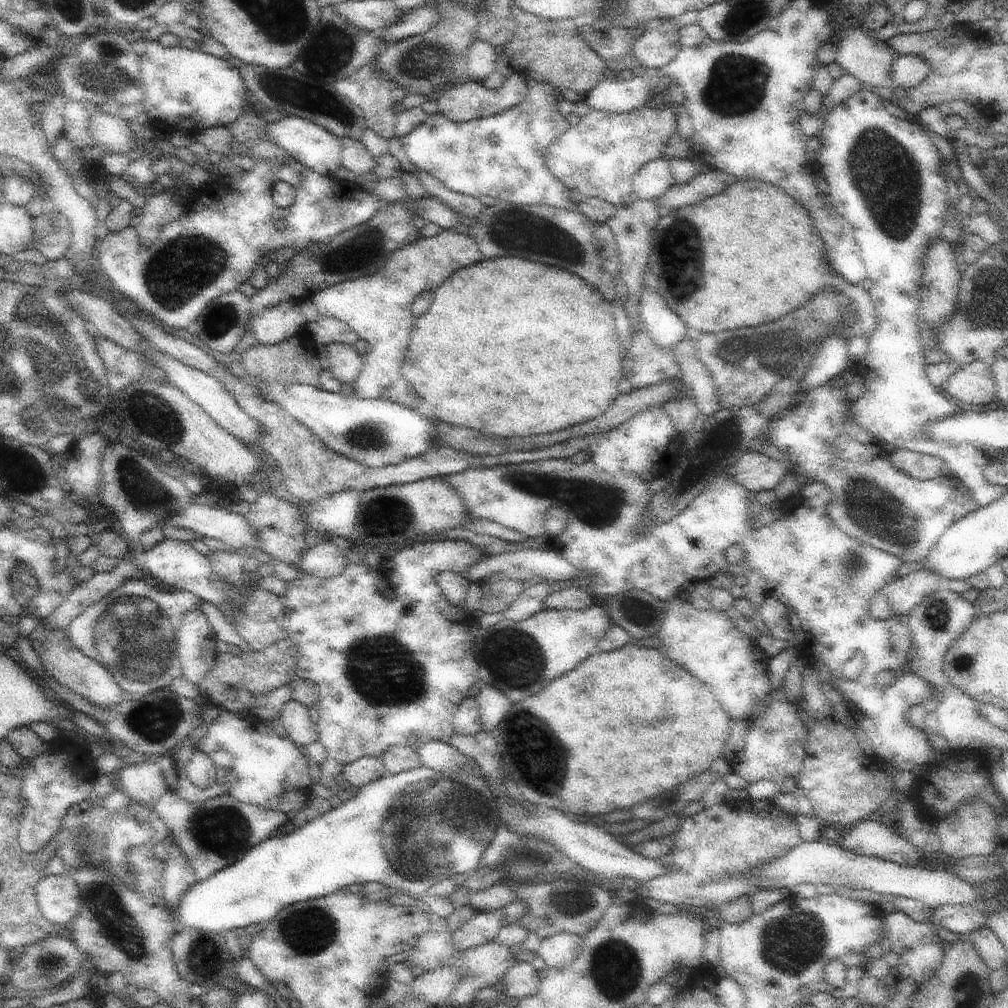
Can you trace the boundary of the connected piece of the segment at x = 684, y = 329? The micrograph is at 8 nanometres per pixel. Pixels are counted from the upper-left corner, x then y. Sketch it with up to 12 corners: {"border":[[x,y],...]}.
{"border":[[646,284],[640,316],[648,336],[671,350],[691,333]]}

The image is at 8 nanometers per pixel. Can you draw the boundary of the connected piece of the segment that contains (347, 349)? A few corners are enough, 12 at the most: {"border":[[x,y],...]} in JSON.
{"border":[[345,343],[327,346],[329,370],[354,385],[363,357]]}

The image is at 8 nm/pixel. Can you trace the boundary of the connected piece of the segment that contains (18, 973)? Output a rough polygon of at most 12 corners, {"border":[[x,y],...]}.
{"border":[[48,936],[14,962],[18,990],[54,992],[84,955],[72,938]]}

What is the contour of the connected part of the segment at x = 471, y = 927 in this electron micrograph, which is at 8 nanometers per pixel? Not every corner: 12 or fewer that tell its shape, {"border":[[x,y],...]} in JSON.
{"border":[[506,908],[478,912],[454,931],[460,948],[479,948],[499,939]]}

